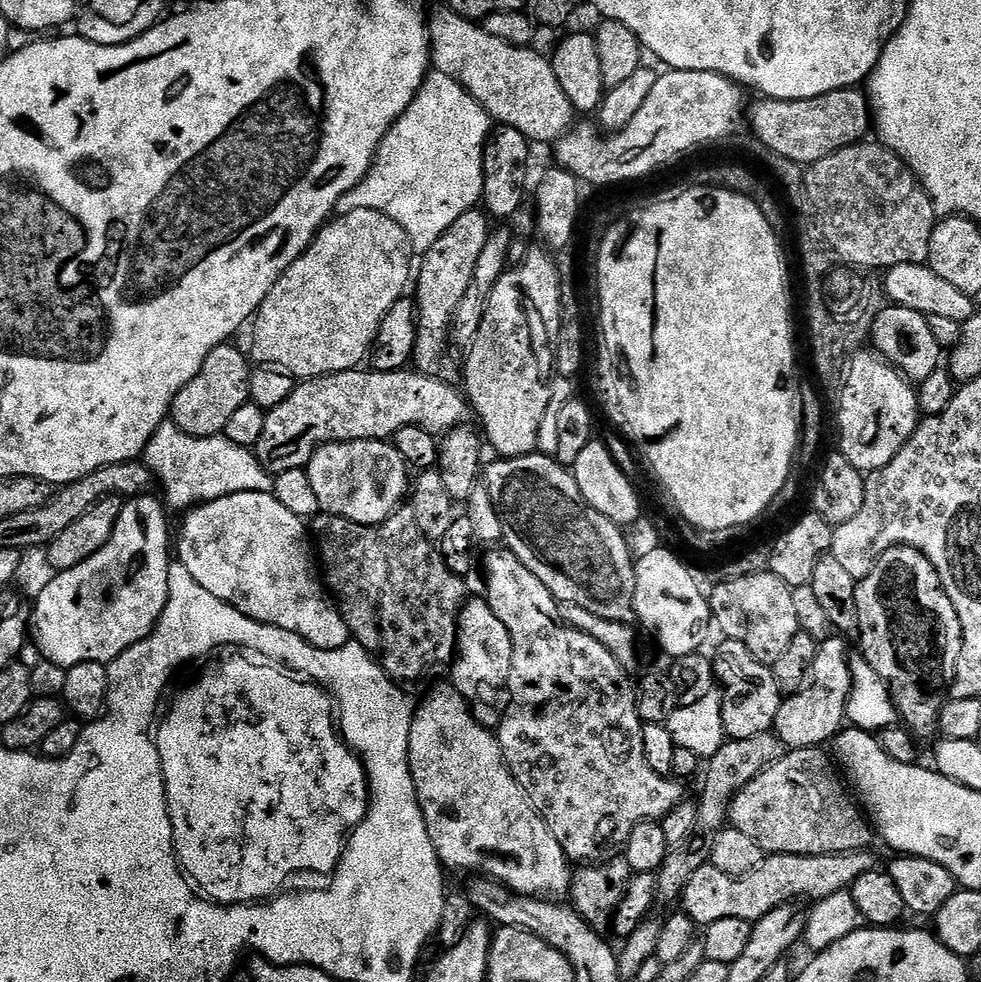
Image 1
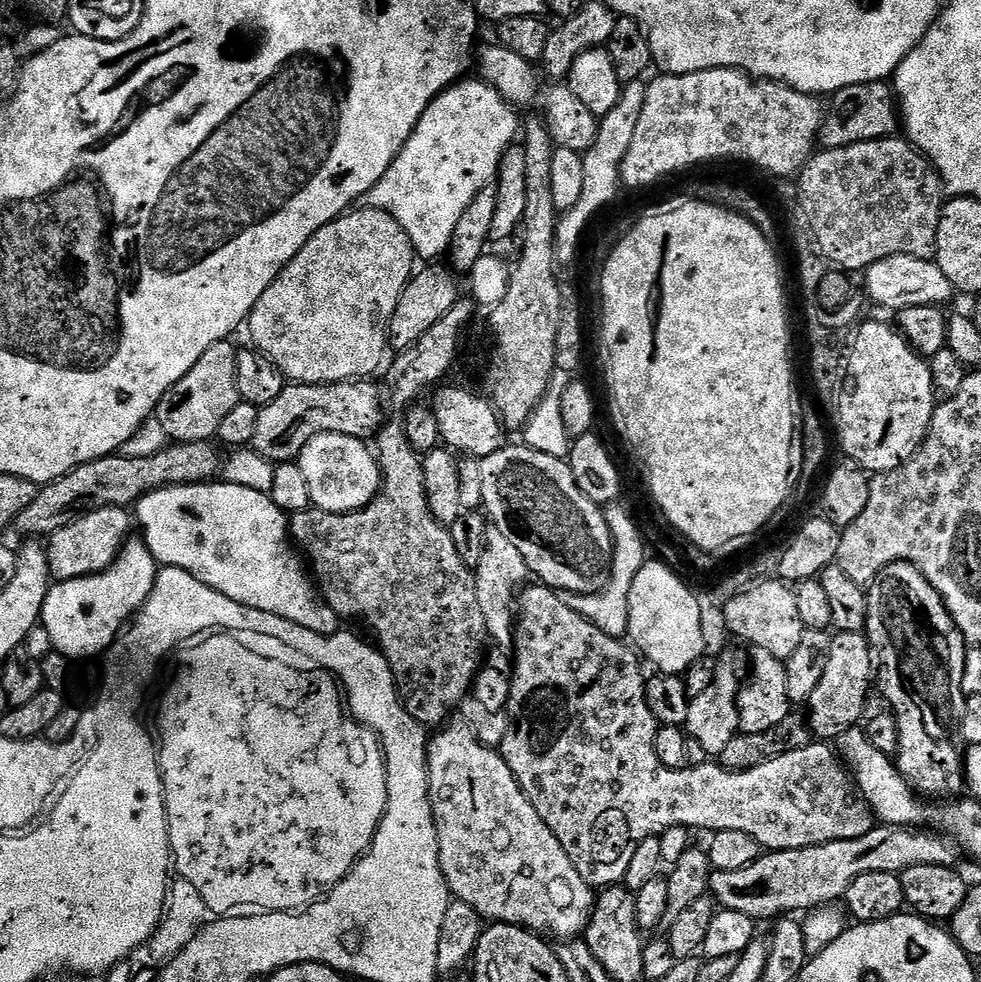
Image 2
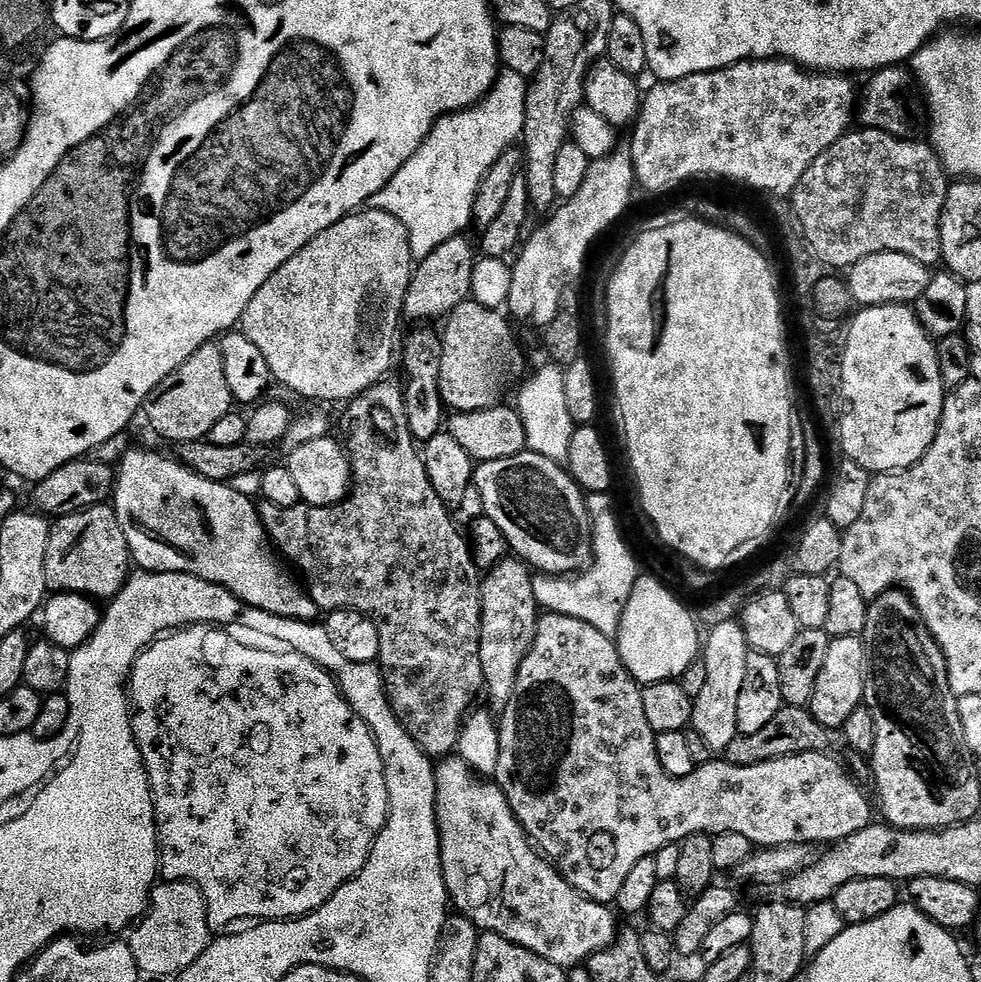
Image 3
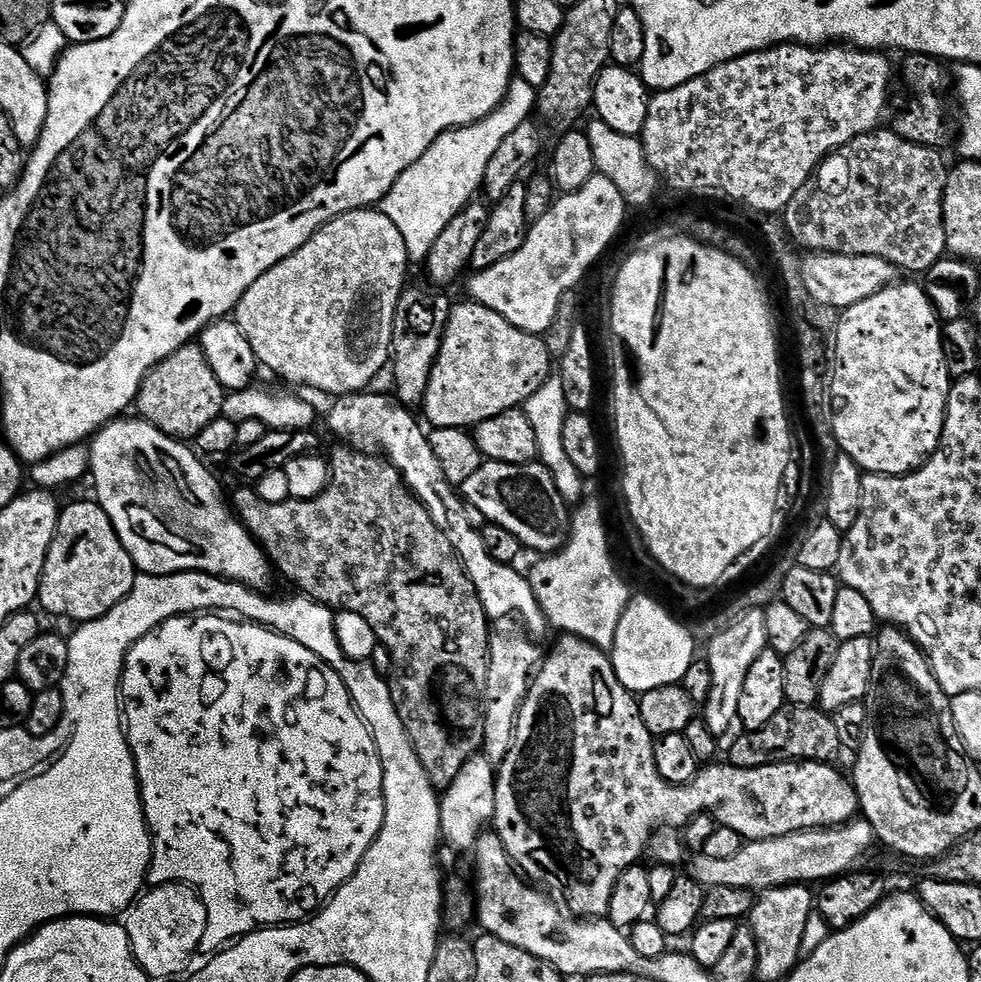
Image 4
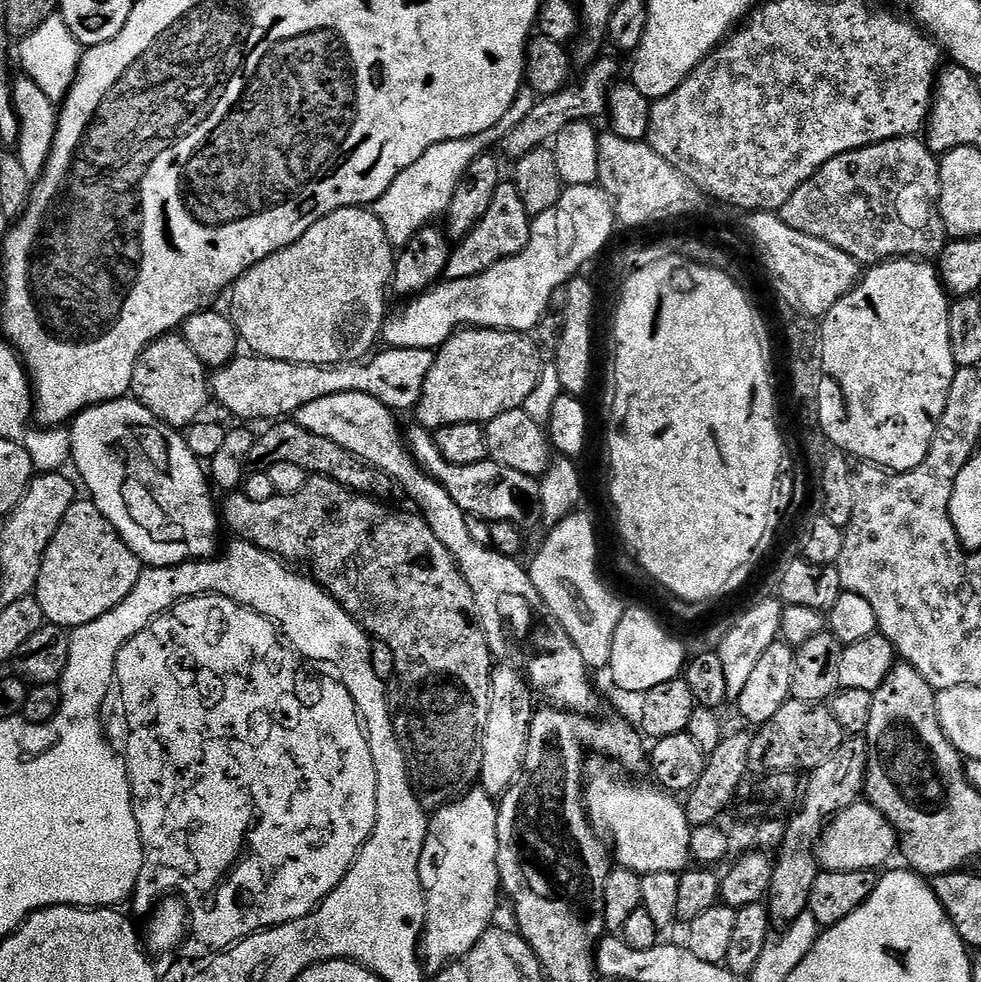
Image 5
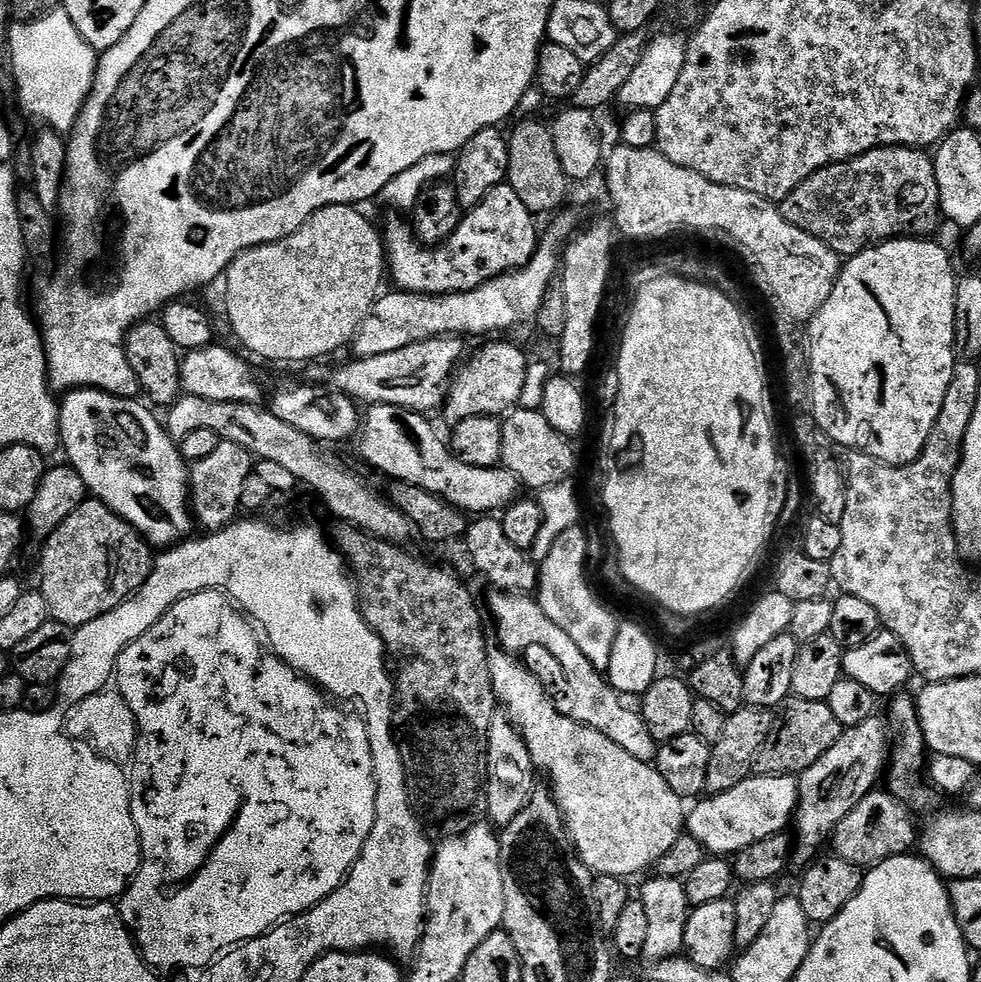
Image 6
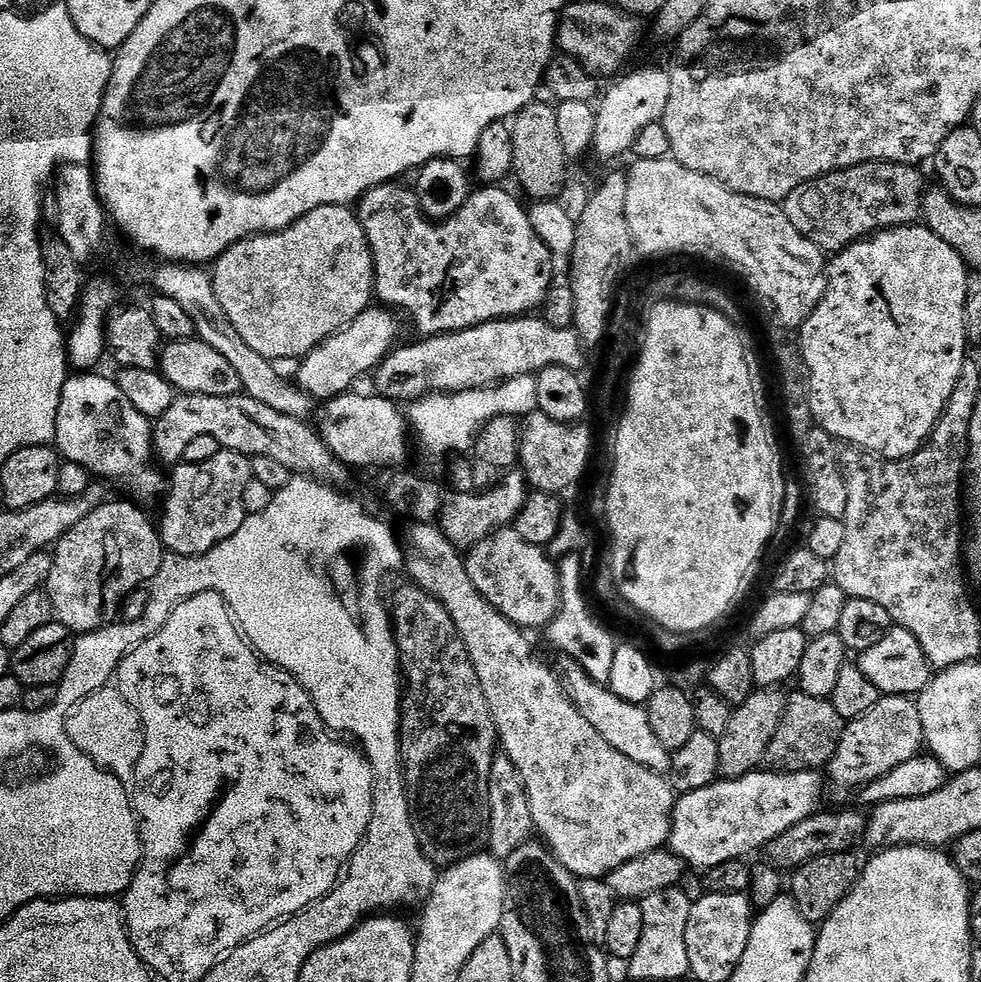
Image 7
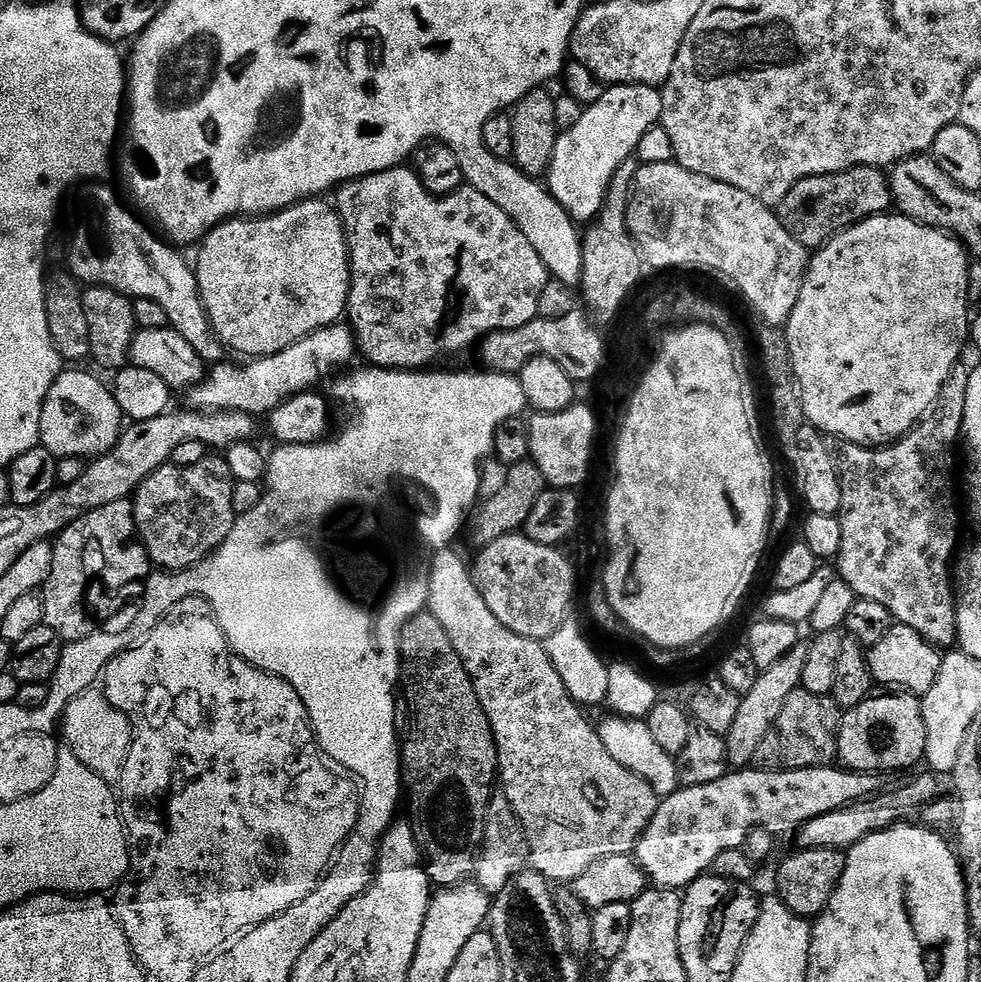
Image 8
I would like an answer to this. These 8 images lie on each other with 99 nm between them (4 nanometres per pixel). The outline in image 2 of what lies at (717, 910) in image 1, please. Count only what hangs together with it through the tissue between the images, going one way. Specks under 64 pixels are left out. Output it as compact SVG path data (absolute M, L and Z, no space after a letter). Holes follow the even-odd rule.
M873 826L869 832L862 834L862 838L806 846L798 850L765 851L753 864L744 867L743 870L713 871L709 878L708 892L713 901L723 910L738 910L738 914L746 914L757 922L768 919L771 921L785 914L807 914L817 908L835 905L843 897L850 882L854 882L854 878L862 878L862 874L886 874L887 872L899 874L914 866L951 868L957 863L956 856L958 857L957 849L947 839L931 831Z

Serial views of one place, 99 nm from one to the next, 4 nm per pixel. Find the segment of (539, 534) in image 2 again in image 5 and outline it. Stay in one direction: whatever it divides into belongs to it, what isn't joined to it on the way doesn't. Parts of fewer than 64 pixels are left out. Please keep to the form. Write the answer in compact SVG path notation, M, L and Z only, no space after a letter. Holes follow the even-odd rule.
M421 426L414 428L412 433L407 433L406 440L410 445L412 455L416 457L417 464L428 475L433 476L444 485L444 488L454 498L454 502L458 502L458 506L464 513L480 515L489 522L509 520L514 525L524 526L524 523L535 512L537 515L541 511L540 490L542 484L537 477L518 474L518 470L510 470L510 466L497 464L491 458L468 466L450 464L440 452L440 447L436 444L433 433Z

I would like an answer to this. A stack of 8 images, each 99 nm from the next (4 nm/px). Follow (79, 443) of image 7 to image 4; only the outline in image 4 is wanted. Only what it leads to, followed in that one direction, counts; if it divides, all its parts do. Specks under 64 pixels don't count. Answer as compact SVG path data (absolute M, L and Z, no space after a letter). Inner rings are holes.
M117 418L91 437L90 481L96 487L96 503L106 510L122 546L126 546L137 569L150 576L205 572L221 576L223 580L245 584L248 588L267 589L267 584L274 577L268 555L226 503L226 496L220 493L220 484L203 464L205 461L187 443L162 434L162 430L150 422L139 418L128 419Z

